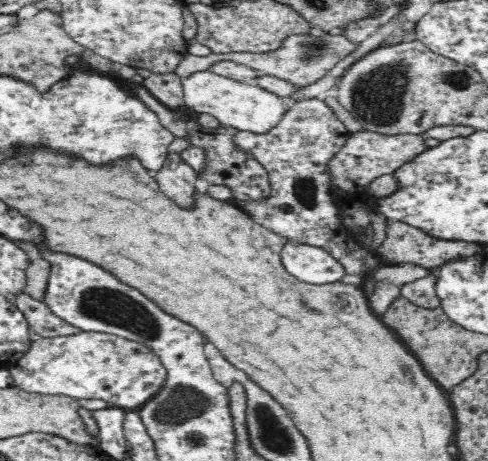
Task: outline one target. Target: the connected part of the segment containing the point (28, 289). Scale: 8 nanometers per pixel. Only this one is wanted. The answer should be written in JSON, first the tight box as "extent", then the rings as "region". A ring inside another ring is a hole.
{"extent":[16,241,51,301],"region":[[[17,241],[16,245],[28,256],[29,267],[26,277],[24,291],[32,299],[45,301],[45,290],[51,270],[49,261],[43,259],[42,247],[38,243],[28,241]]]}

